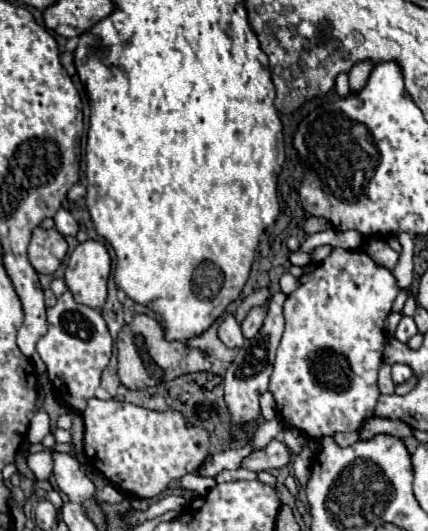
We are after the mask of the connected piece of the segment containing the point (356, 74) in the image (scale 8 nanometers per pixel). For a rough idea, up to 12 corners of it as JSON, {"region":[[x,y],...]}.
{"region":[[370,61],[356,63],[350,71],[350,91],[360,93],[372,67]]}

